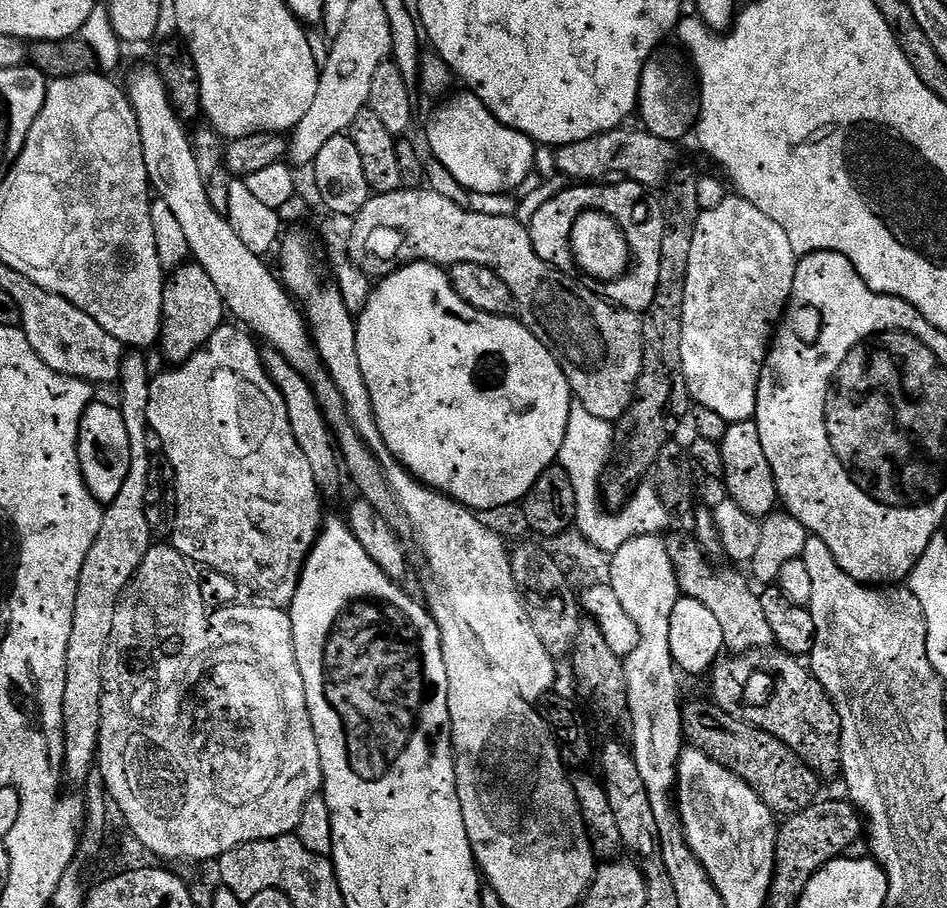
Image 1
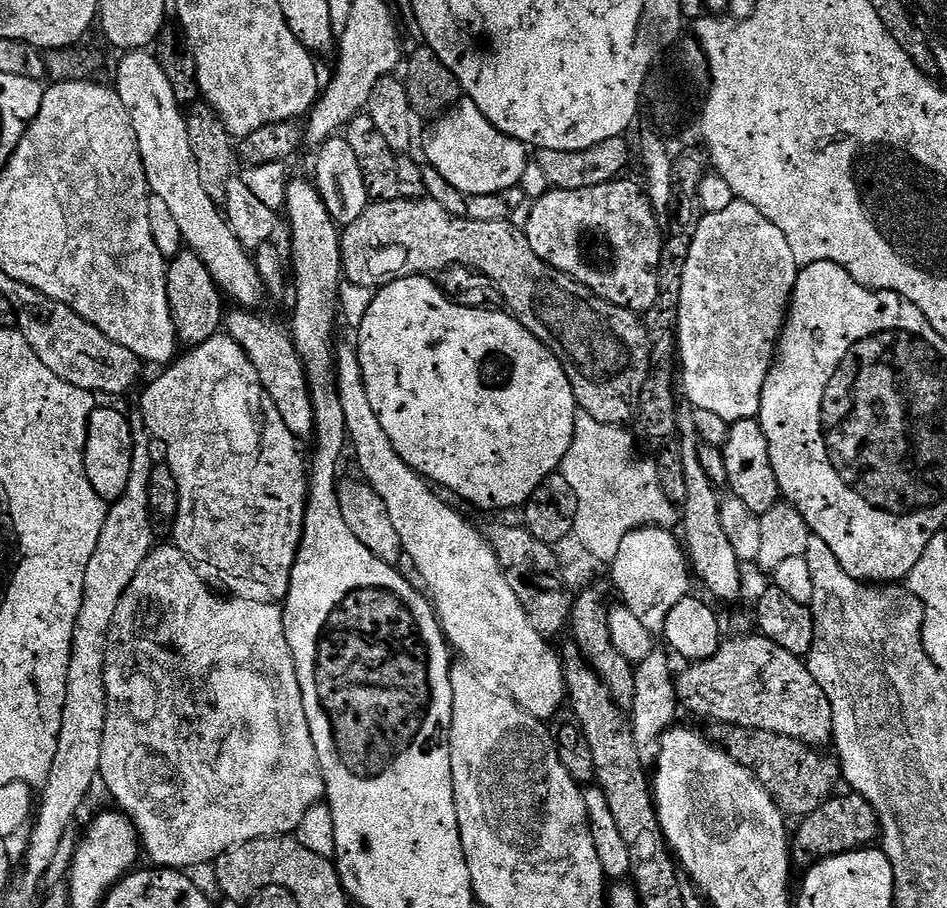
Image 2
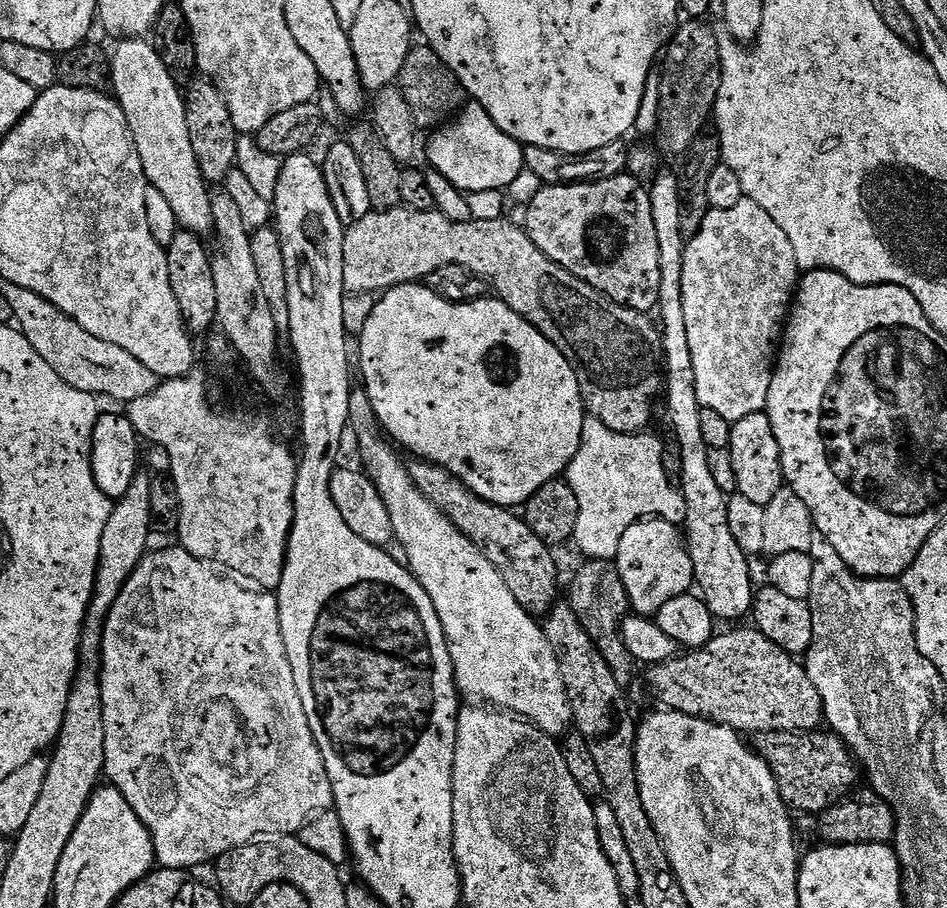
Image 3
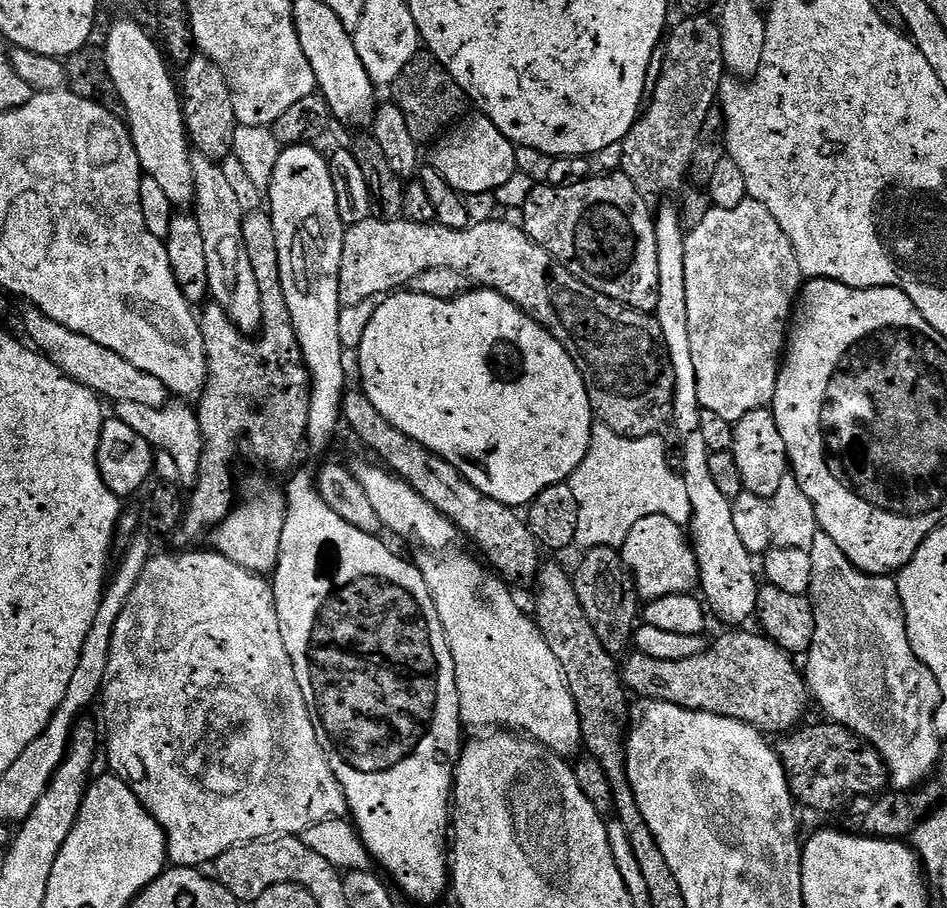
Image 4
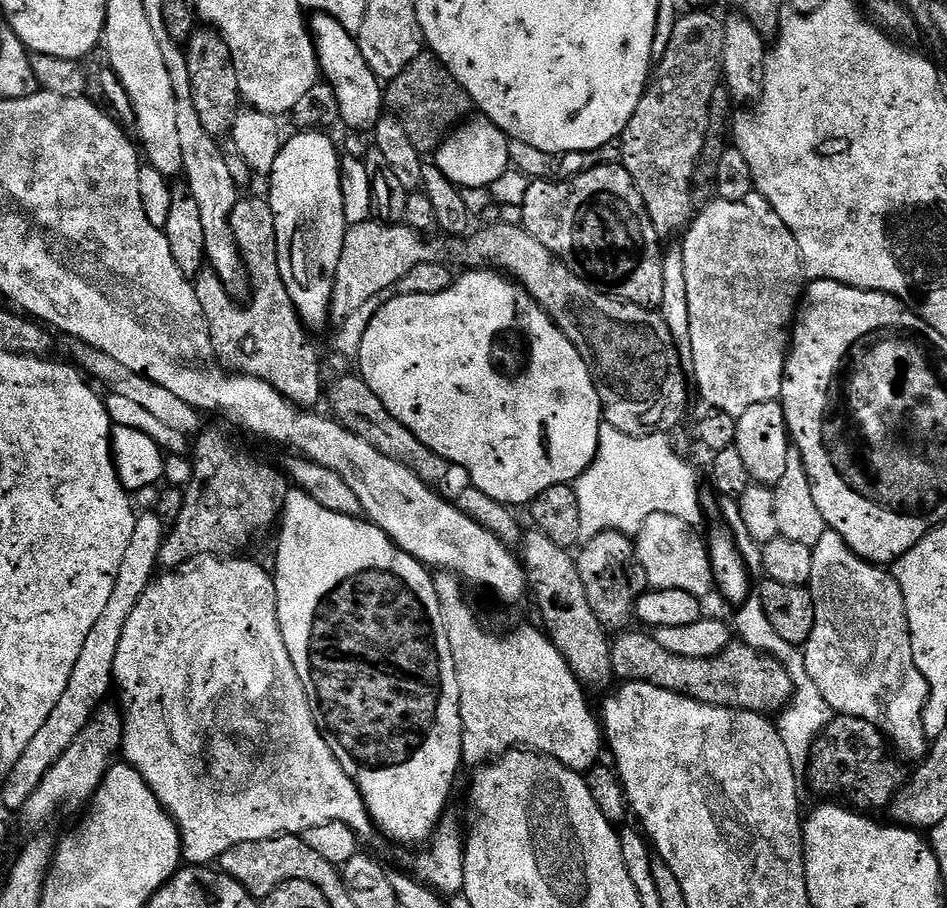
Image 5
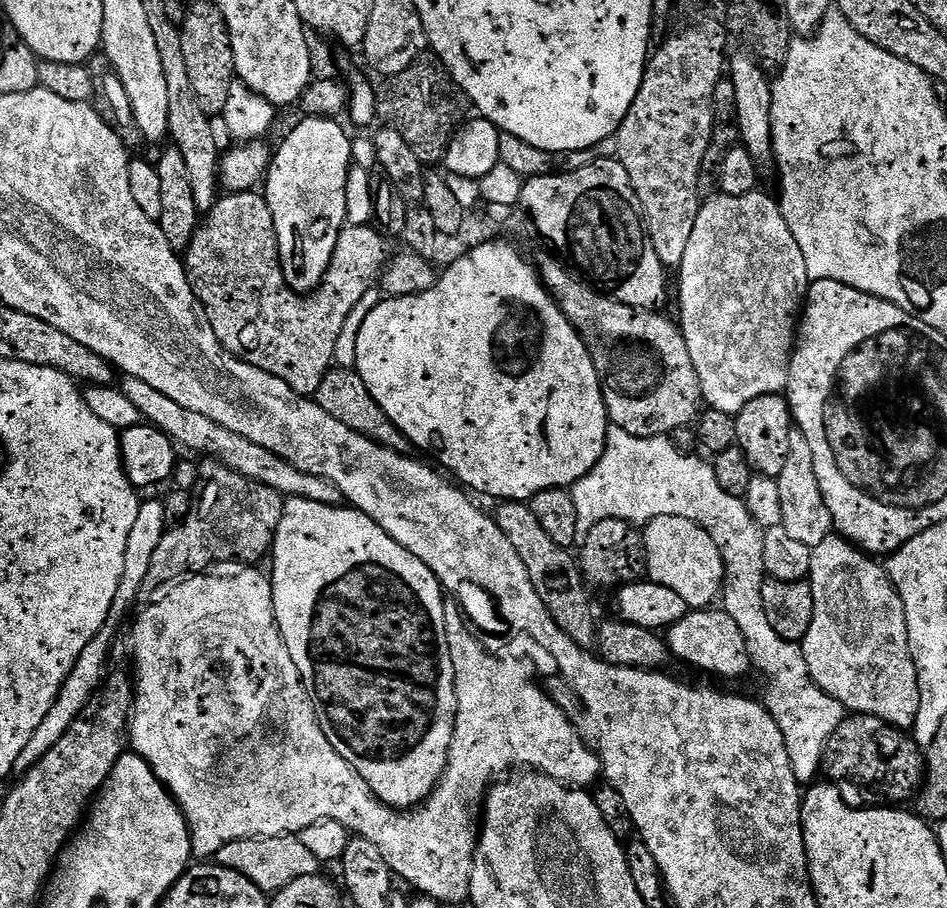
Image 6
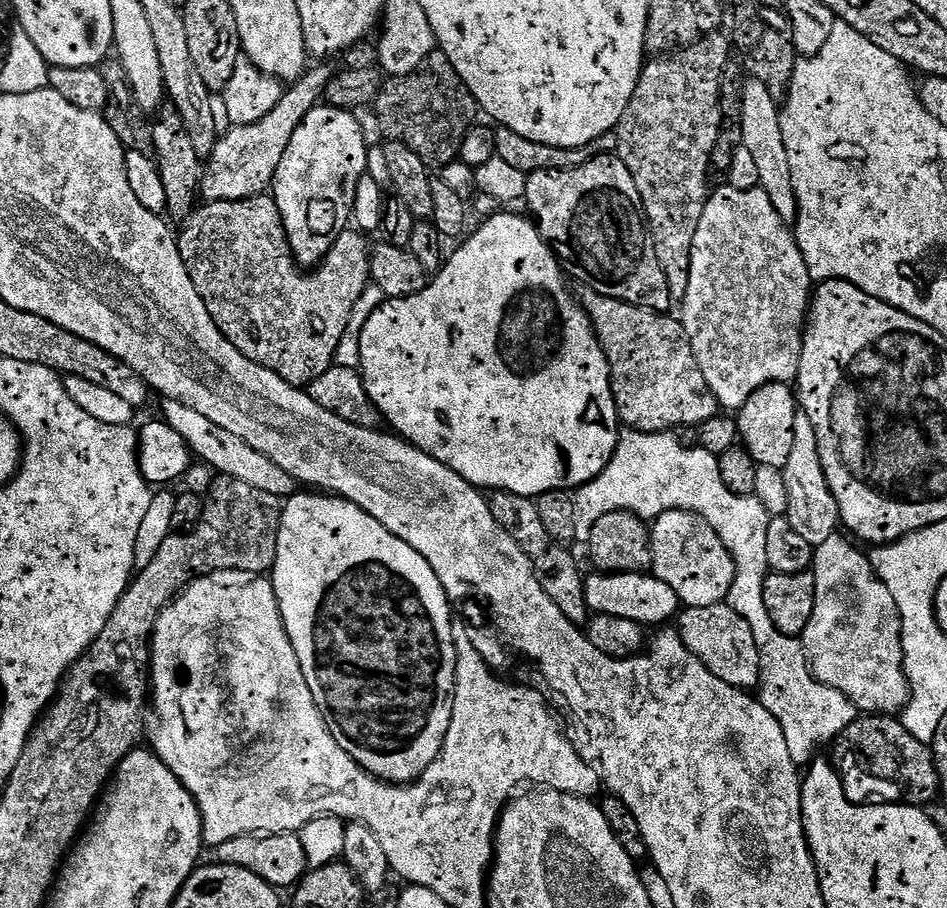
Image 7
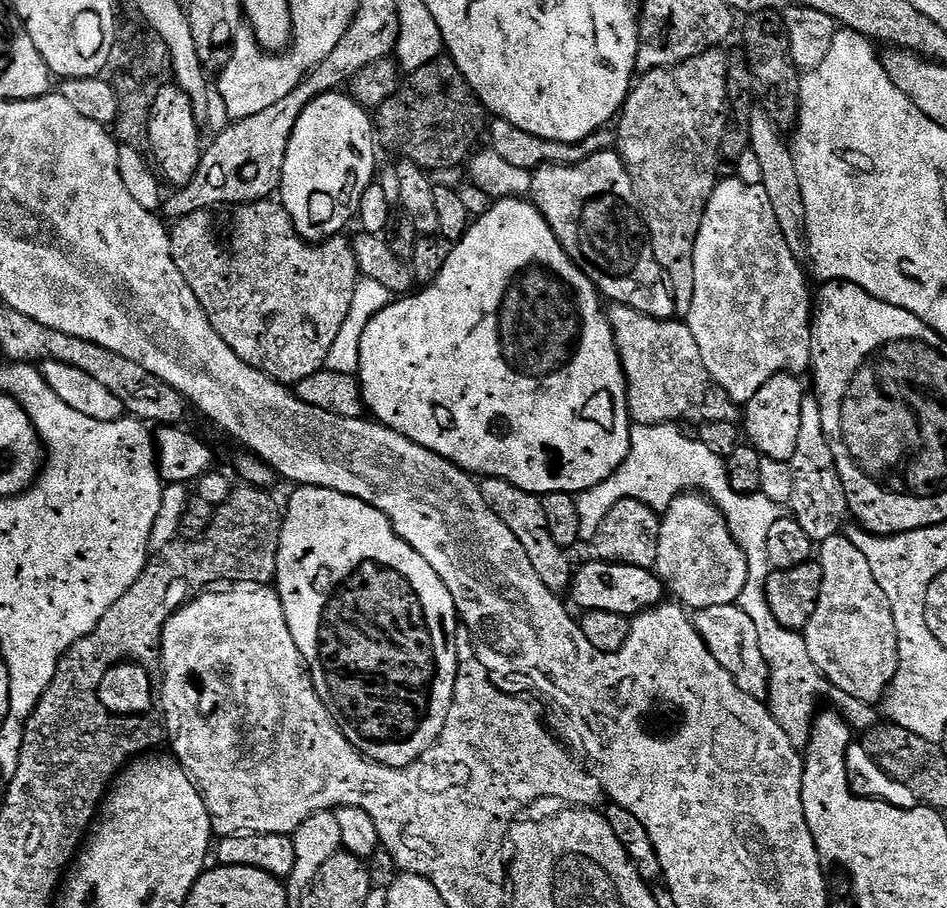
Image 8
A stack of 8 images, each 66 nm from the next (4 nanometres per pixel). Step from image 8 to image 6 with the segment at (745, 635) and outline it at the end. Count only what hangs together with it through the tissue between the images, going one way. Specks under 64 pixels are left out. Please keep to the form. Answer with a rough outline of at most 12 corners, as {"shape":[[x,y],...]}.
{"shape":[[690,610],[667,629],[680,660],[736,680],[753,667],[723,610]]}

